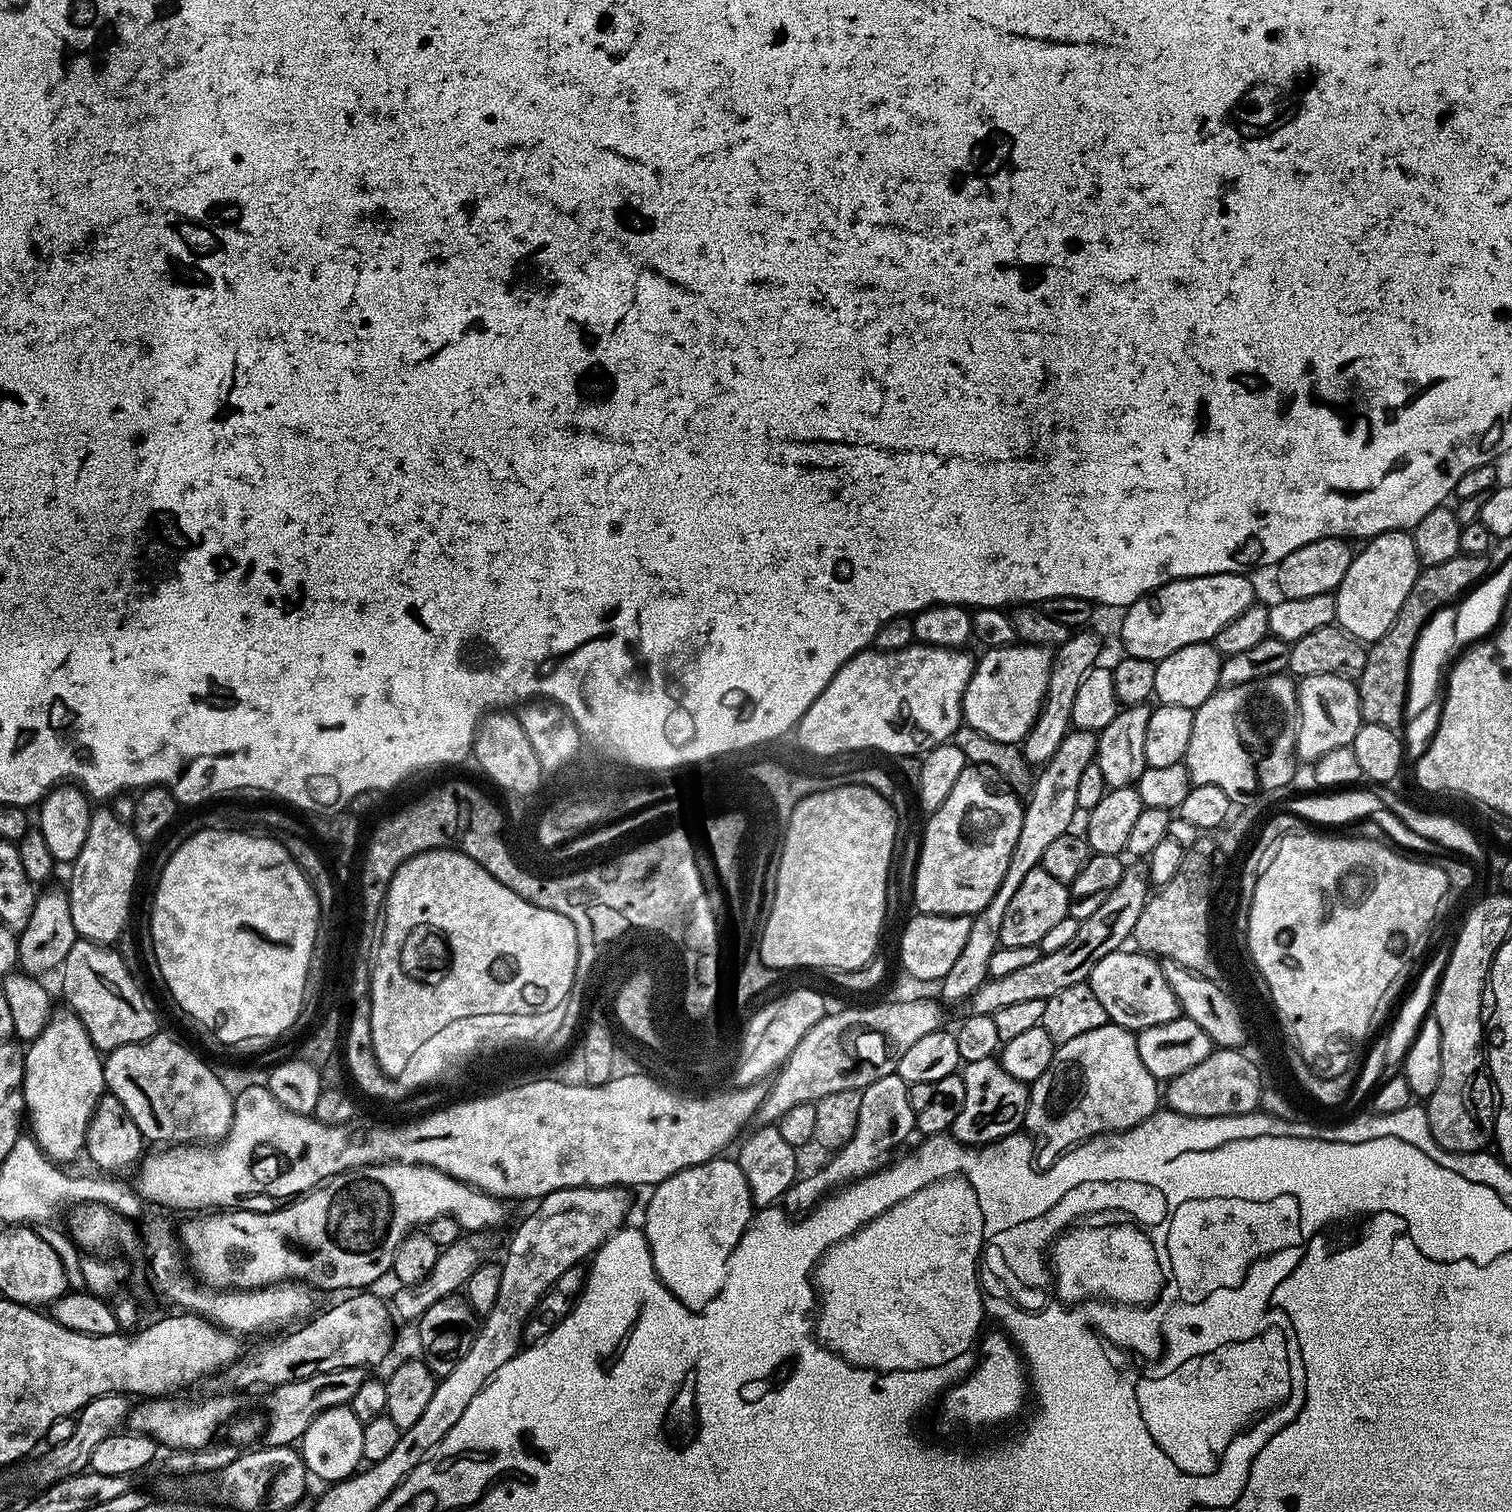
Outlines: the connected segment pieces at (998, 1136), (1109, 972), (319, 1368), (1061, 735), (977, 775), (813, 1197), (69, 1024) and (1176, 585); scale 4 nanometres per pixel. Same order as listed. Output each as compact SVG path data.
M982 1058L982 1062L964 1064L962 1075L966 1082L966 1102L962 1102L962 1114L954 1118L950 1135L958 1143L969 1146L993 1144L1007 1136L1015 1137L1024 1128L1029 1085L1018 1078L1010 1078L996 1058Z
M1128 951L1106 954L1106 958L1094 966L1086 981L1094 990L1098 1002L1102 1002L1109 1021L1130 1032L1140 1033L1146 1027L1162 1026L1162 1022L1181 1019L1179 1000L1163 974L1161 961L1147 952Z
M360 1290L345 1295L348 1297L338 1301L329 1312L313 1315L295 1330L265 1339L268 1340L265 1344L256 1344L249 1352L248 1349L241 1351L236 1363L227 1369L226 1377L236 1388L256 1388L265 1384L265 1389L271 1390L279 1384L298 1382L314 1374L343 1368L367 1369L368 1364L378 1363L392 1348L394 1324L390 1319L389 1305L376 1300L374 1293L372 1290Z
M1076 630L1069 635L1068 641L1059 645L1052 652L1052 665L1046 682L1044 705L1040 708L1034 726L1028 731L1028 737L1022 741L1022 751L1025 760L1032 766L1043 766L1062 746L1072 728L1074 714L1074 697L1078 695L1078 686L1082 686L1082 678L1090 669L1097 667L1100 656L1100 636L1090 630Z
M974 766L970 772L964 768L962 774L958 774L958 782L954 782L954 790L946 794L946 802L927 817L924 841L920 844L920 861L916 864L916 885L912 888L917 913L973 917L990 902L990 898L994 898L996 888L1002 886L1002 876L1010 866L1018 834L1022 834L1024 804L1016 801L1019 799L1011 791L995 792L983 775L987 776L979 767Z
M895 1074L886 1078L878 1078L878 1082L870 1082L860 1092L858 1106L858 1126L844 1147L829 1164L824 1164L813 1176L797 1179L796 1183L784 1196L783 1207L796 1212L799 1208L811 1210L825 1199L833 1190L839 1190L855 1181L863 1180L865 1176L872 1176L882 1168L887 1168L890 1160L884 1155L892 1152L908 1135L916 1132L917 1112L910 1106L907 1082Z
M70 1010L53 1011L50 1022L46 1026L46 1030L42 1030L42 1034L38 1038L34 1038L27 1045L24 1054L24 1110L26 1113L27 1123L32 1123L30 1135L36 1140L37 1145L44 1151L45 1155L52 1161L62 1162L62 1160L72 1160L76 1155L84 1152L84 1139L86 1138L86 1130L90 1126L90 1118L94 1114L94 1110L98 1106L101 1096L105 1095L106 1085L104 1082L104 1061L98 1049L92 1045L90 1038L86 1034L80 1019Z
M1223 572L1213 576L1187 576L1171 580L1142 599L1129 604L1123 613L1120 636L1124 639L1124 652L1134 658L1146 658L1157 662L1164 660L1182 646L1206 644L1227 624L1232 624L1238 614L1245 612L1257 599L1247 575Z

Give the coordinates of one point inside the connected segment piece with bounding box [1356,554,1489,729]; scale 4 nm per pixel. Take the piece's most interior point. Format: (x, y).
(1383, 686)

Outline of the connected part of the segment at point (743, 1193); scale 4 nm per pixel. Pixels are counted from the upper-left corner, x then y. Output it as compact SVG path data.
M724 1159L707 1160L698 1166L675 1172L651 1189L652 1197L644 1208L642 1231L648 1240L654 1270L666 1286L666 1290L670 1290L670 1294L674 1294L674 1298L678 1298L678 1302L682 1302L682 1306L691 1312L703 1312L705 1306L722 1290L726 1282L730 1254L734 1254L734 1246L738 1246L754 1215L752 1195L750 1188L746 1186L746 1176L736 1165L735 1159Z

